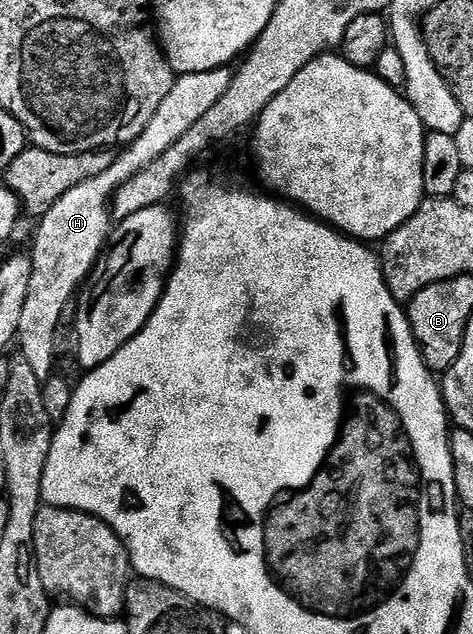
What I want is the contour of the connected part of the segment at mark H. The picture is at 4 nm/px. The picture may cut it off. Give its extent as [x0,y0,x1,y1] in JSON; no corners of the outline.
[17,67,232,378]

